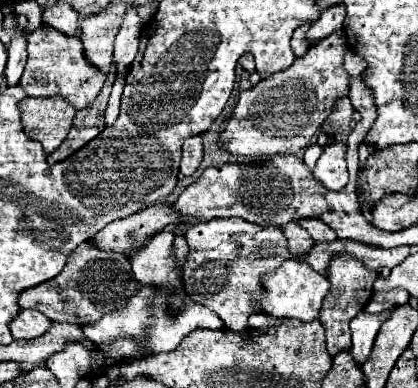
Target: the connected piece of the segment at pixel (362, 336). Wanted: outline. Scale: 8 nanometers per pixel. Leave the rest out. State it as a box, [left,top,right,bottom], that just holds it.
[350,307,393,364]

